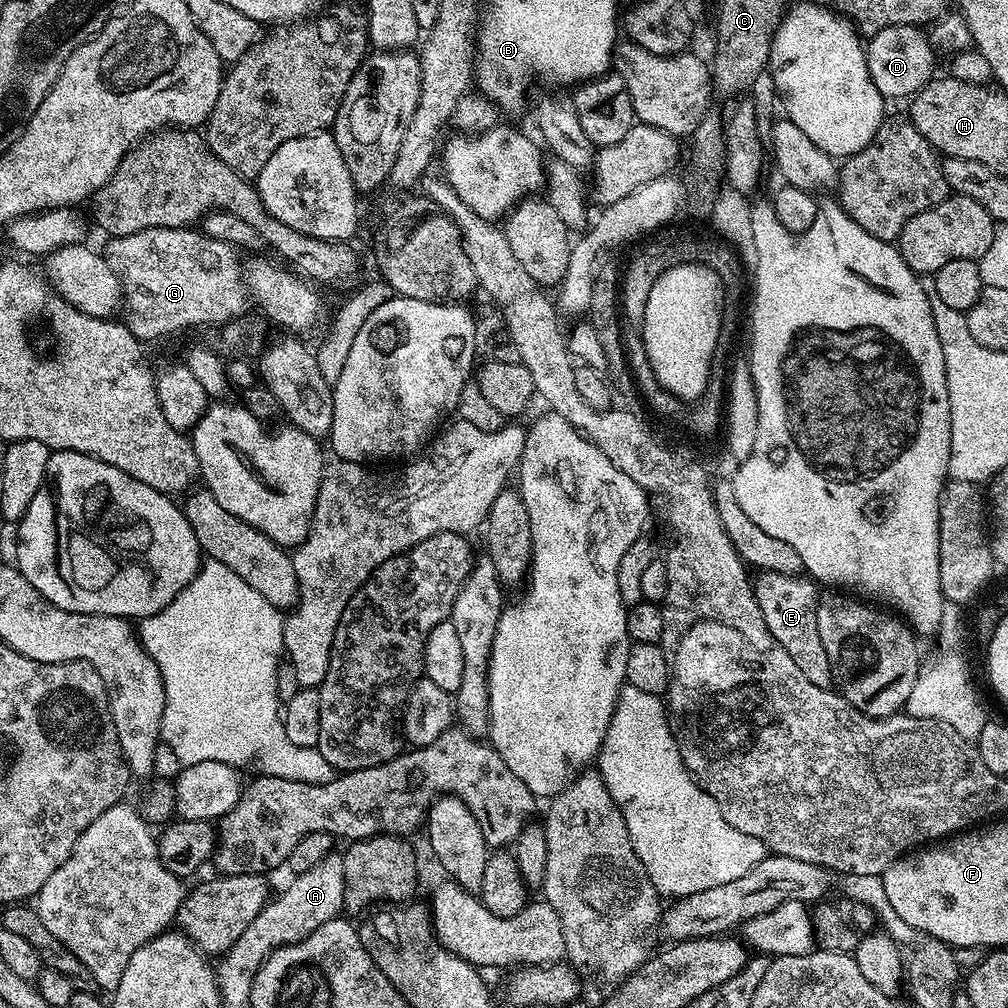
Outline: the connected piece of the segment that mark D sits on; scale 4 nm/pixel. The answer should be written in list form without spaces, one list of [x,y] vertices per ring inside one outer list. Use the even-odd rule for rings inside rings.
[[[890,26],[882,30],[867,41],[866,55],[870,78],[888,102],[915,96],[935,73],[932,71],[936,68],[937,53],[920,26]]]

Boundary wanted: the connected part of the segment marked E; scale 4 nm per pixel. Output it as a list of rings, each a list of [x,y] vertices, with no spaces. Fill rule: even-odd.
[[[761,571],[759,575],[754,580],[754,591],[758,610],[762,610],[762,618],[766,622],[766,630],[770,630],[778,646],[782,646],[782,650],[786,650],[786,654],[794,658],[794,666],[798,666],[800,676],[806,678],[808,684],[819,688],[832,688],[830,662],[818,634],[817,585],[803,575],[791,576],[769,571]]]

